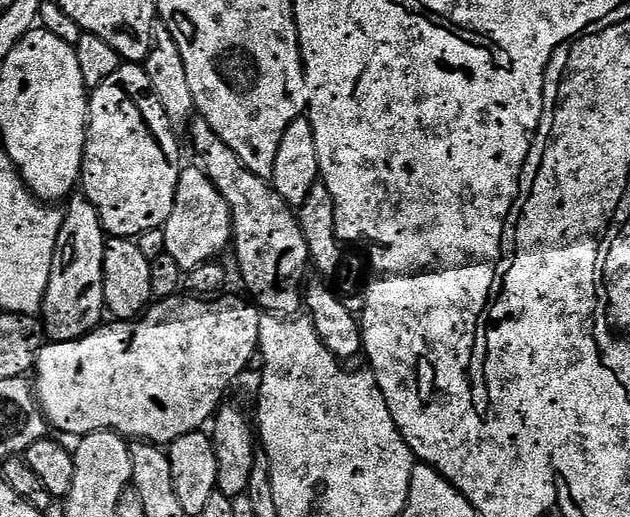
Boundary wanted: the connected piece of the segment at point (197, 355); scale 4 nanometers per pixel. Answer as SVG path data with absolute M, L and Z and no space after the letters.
M176 296L156 301L142 316L134 320L115 320L108 324L100 325L98 330L93 330L83 338L69 340L68 342L48 341L39 353L39 360L35 363L33 371L33 389L36 398L39 399L39 406L43 409L48 423L55 426L63 434L75 434L82 436L92 434L98 430L113 430L123 435L128 440L140 442L153 442L156 444L170 444L176 442L181 436L193 434L204 429L203 425L210 423L215 418L217 411L224 405L223 397L227 389L239 378L239 373L251 362L251 357L256 357L260 349L259 344L259 320L261 310L258 305L250 301L242 302L239 298L220 297L218 300L208 300L206 297Z

